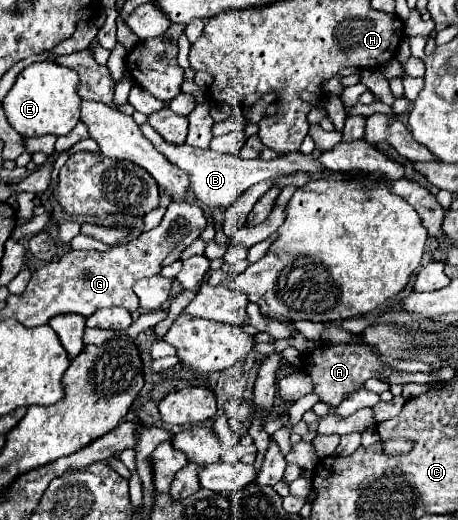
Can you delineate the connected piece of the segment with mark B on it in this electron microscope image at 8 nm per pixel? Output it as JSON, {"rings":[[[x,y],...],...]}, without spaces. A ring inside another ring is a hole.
{"rings":[[[148,123],[140,125],[140,131],[144,133],[144,137],[170,163],[174,163],[176,167],[180,167],[182,171],[188,173],[188,177],[190,177],[190,191],[194,193],[196,201],[204,203],[210,209],[228,209],[242,191],[246,191],[248,187],[260,183],[264,179],[292,175],[292,173],[308,173],[308,175],[314,175],[314,173],[320,173],[320,171],[326,169],[316,157],[304,155],[300,151],[288,153],[288,155],[282,155],[282,157],[276,157],[276,159],[270,159],[270,161],[262,161],[262,159],[250,161],[250,159],[242,159],[240,155],[222,155],[222,153],[214,153],[210,149],[206,149],[206,151],[204,149],[194,149],[190,145],[170,145],[166,141],[162,141],[158,137],[158,133],[154,133],[154,129],[150,129]]]}

